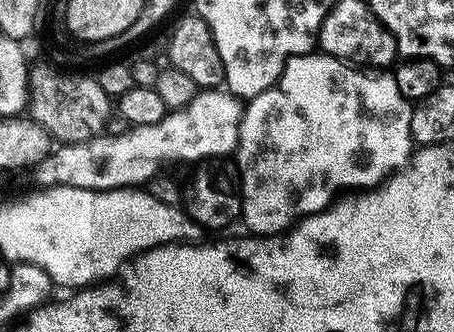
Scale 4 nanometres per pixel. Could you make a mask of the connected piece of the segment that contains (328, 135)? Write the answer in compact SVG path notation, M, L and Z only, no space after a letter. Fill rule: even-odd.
M322 51L303 53L300 57L291 57L287 60L287 66L279 76L278 82L267 89L261 95L250 98L246 102L243 111L243 120L239 123L239 143L237 146L237 158L239 157L239 181L243 184L241 200L243 211L242 224L247 224L252 234L270 235L281 233L291 228L296 221L310 217L312 213L319 213L336 200L337 195L344 191L362 191L368 187L374 187L384 179L391 176L396 169L402 169L408 164L413 152L411 140L411 111L412 102L401 95L397 88L397 79L391 71L368 71L366 68L354 69L354 64L338 57L329 57Z

